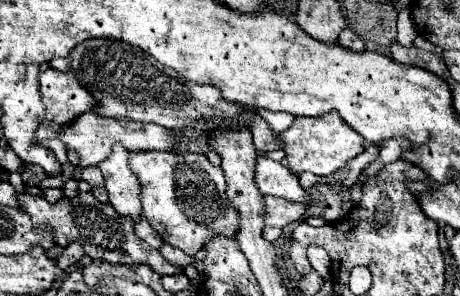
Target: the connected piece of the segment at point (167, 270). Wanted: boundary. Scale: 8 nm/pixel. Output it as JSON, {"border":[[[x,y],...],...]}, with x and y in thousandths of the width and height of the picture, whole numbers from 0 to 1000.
{"border":[[[178,649],[165,669],[135,669],[122,689],[109,689],[91,662],[70,662],[70,655],[43,655],[43,703],[70,730],[70,750],[83,764],[104,757],[113,770],[117,811],[130,831],[148,831],[152,818],[174,818],[187,845],[187,858],[200,878],[230,878],[239,892],[283,892],[283,899],[304,899],[317,892],[348,932],[361,926],[387,926],[391,899],[370,892],[365,878],[352,872],[352,858],[335,838],[326,838],[309,804],[296,797],[291,784],[291,750],[287,736],[265,736],[252,723],[243,696],[217,689],[200,655]]]}

